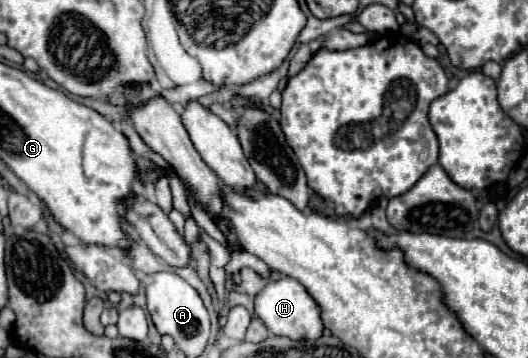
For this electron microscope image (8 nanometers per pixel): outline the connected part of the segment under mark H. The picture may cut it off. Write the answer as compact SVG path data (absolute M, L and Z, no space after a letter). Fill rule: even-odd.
M282 277L280 281L268 281L262 293L256 297L254 311L270 329L270 333L280 337L304 341L304 339L320 339L320 335L324 333L324 323L318 303L312 299L308 289L292 277Z

